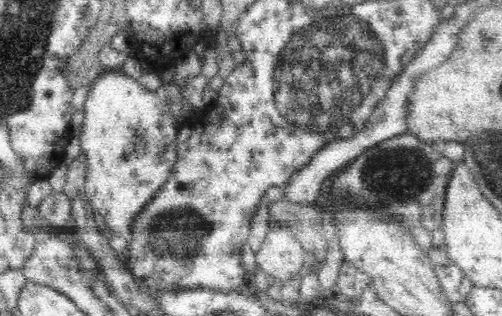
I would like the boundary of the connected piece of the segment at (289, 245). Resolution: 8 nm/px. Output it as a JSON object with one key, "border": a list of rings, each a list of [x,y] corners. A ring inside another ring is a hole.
{"border":[[[280,226],[268,230],[264,241],[260,244],[259,251],[255,253],[257,265],[274,279],[274,286],[276,287],[280,287],[291,277],[303,275],[306,270],[306,258],[307,255],[304,248],[300,245],[295,235]]]}

